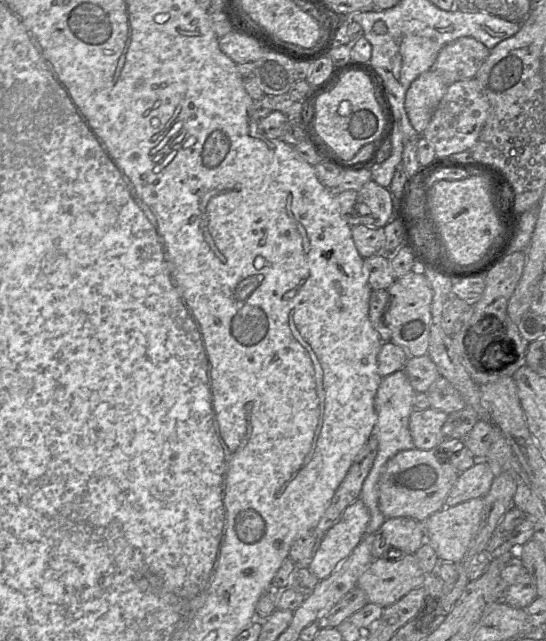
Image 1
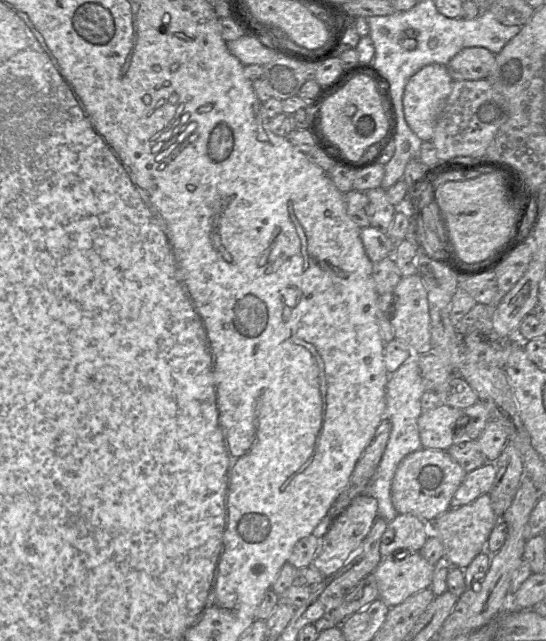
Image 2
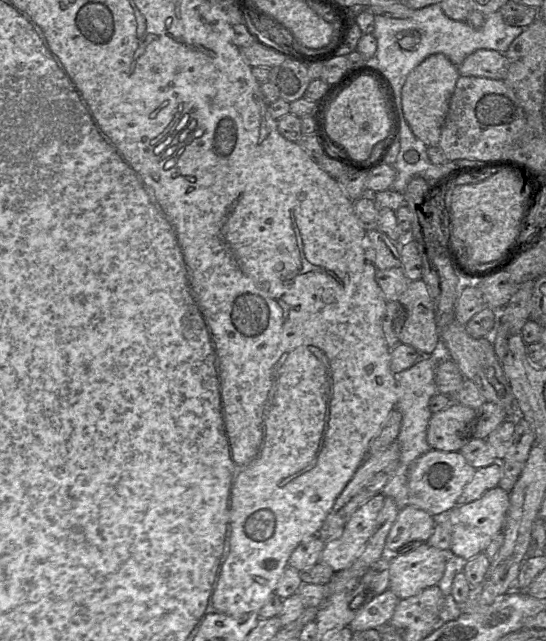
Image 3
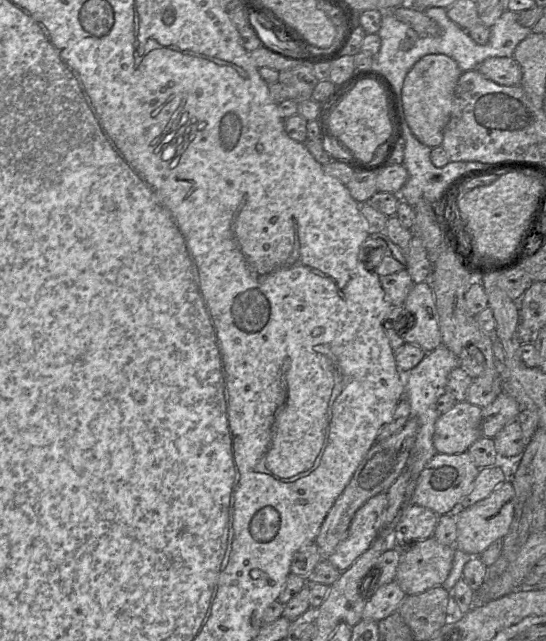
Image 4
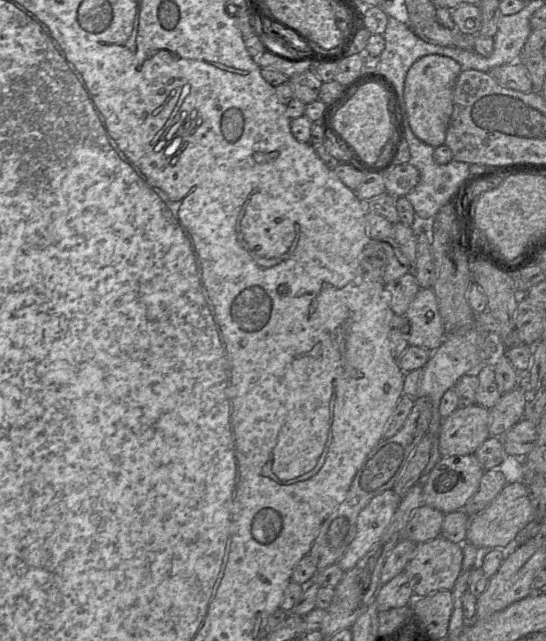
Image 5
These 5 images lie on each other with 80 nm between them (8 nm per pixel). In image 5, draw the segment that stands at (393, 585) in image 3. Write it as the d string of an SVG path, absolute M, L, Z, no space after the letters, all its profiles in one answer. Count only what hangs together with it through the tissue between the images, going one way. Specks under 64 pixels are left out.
M442 536L418 543L414 557L404 569L412 580L414 597L425 597L439 590L452 591L462 562L462 544Z

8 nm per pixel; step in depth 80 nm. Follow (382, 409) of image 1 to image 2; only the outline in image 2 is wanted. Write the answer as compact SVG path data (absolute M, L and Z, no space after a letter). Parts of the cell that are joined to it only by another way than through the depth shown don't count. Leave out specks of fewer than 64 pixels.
M413 355L394 373L389 375L386 385L385 417L391 423L391 432L377 469L366 486L365 491L361 494L372 496L377 500L377 515L386 520L387 523L392 521L398 515L391 499L391 484L396 469L399 463L408 454L423 449L418 429L418 418L423 412L421 408L421 397L426 391L420 373L417 355Z

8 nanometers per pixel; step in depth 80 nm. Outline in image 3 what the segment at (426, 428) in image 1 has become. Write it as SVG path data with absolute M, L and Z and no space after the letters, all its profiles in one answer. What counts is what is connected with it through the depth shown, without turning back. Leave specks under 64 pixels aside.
M451 402L445 409L432 413L427 427L427 442L432 449L458 452L471 438L476 409Z

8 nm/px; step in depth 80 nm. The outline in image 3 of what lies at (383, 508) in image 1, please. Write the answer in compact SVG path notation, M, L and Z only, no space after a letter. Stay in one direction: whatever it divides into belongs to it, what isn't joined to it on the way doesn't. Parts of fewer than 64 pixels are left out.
M431 449L415 459L408 471L408 505L420 508L430 515L440 515L456 506L464 487L472 480L476 469L458 452Z

